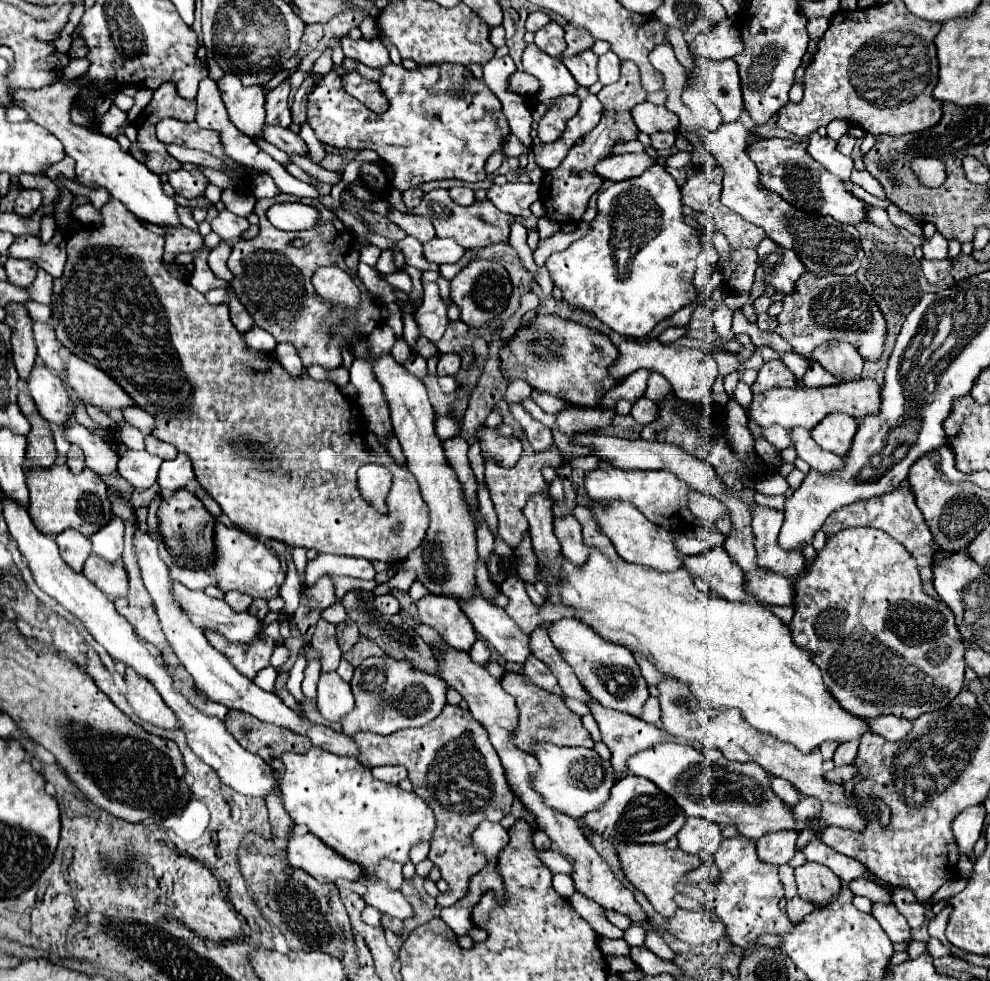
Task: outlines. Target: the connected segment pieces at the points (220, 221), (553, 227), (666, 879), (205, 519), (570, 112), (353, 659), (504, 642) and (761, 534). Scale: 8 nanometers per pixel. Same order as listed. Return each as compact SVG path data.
M228 209L220 211L218 217L210 225L212 225L212 231L218 233L224 241L236 241L236 239L240 239L242 233L246 233L248 227L250 227L246 217L238 217L238 215L230 213Z
M540 217L536 223L536 229L540 233L540 239L544 239L544 237L550 237L552 233L560 231L560 223L552 223L548 217Z
M628 843L628 845L618 845L616 847L616 855L620 859L624 877L646 895L646 899L652 903L652 907L662 915L662 917L672 917L678 909L678 905L674 903L674 895L676 895L676 883L686 881L686 873L690 869L696 869L702 861L698 855L688 855L680 849L668 849L666 845L636 845L636 843Z
M178 489L176 493L172 493L172 497L162 499L156 515L158 515L158 525L160 525L160 535L180 567L192 569L188 567L188 563L180 559L184 551L188 551L190 555L196 555L198 559L212 559L212 527L216 525L216 519L206 511L202 501L194 493L186 489Z
M565 95L558 98L549 108L548 113L538 125L538 137L543 143L549 143L560 139L564 133L566 123L574 117L574 111L578 111L580 99L576 95Z
M360 637L360 641L358 641L358 645L350 651L350 653L344 653L344 659L348 659L354 667L358 667L366 657L372 657L372 655L386 655L374 641L370 641L370 639L366 639L366 637Z
M476 593L472 603L460 603L460 607L472 621L476 633L482 639L488 639L506 663L522 665L530 657L528 637L520 631L514 619L506 615L504 609L492 605L480 593Z
M758 503L750 505L752 509L752 529L756 531L756 553L762 569L780 571L780 575L798 575L804 569L804 557L800 551L784 551L776 539L782 527L784 513L762 507Z

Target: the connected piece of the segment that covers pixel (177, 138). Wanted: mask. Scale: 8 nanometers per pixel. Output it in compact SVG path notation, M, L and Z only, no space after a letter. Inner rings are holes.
M162 119L156 125L156 137L162 143L176 143L176 145L186 145L192 149L208 151L212 155L220 155L228 165L234 165L234 161L228 161L224 157L224 147L216 135L216 131L208 131L198 127L194 121L192 123L182 123L176 119Z

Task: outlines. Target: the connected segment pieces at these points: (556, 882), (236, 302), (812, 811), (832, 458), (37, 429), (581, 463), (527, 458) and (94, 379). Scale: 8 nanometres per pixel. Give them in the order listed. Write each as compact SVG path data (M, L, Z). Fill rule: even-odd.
M554 875L552 885L556 889L556 893L566 897L566 899L574 893L574 881L570 875Z
M230 295L228 307L230 307L230 319L232 319L232 323L236 325L236 329L238 329L242 335L244 335L244 331L250 331L250 329L254 327L252 315L248 315L246 307L240 303L240 299L236 299L236 295Z
M804 797L793 808L793 813L798 820L818 818L821 813L820 801L814 797Z
M804 427L790 429L790 439L794 443L794 449L796 449L798 457L802 461L806 461L812 469L816 469L820 473L830 473L830 471L838 471L838 469L844 467L842 457L820 449L814 443L814 439L810 437L810 431L804 431Z
M20 391L18 405L24 413L24 417L30 421L32 429L26 435L28 447L26 447L26 465L24 471L32 467L50 467L56 461L56 445L50 431L50 423L44 421L32 403L32 397L26 391Z
M593 455L588 457L574 458L569 462L572 468L580 468L585 470L586 472L590 472L598 468L599 463L600 459Z
M550 447L546 451L536 451L536 453L524 453L520 457L520 461L516 463L516 467L510 467L510 469L504 469L504 467L498 467L496 463L492 463L492 459L486 461L486 485L488 485L488 491L490 491L490 497L494 501L494 507L496 507L496 513L498 513L498 535L510 545L510 547L516 547L524 533L528 531L528 521L524 519L524 505L528 501L530 495L538 493L538 491L544 491L546 489L546 481L542 477L542 467L550 465L550 467L560 467L560 453L556 447Z
M70 355L66 373L74 393L88 405L94 405L102 411L136 407L134 399L120 385L116 385L114 379L76 355Z

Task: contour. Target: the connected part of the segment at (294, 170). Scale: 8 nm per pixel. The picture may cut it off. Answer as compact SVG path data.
M290 163L285 166L286 170L292 174L294 177L297 179L300 179L306 183L310 183L310 185L316 186L319 181L315 179L314 177L310 176L306 172L304 172L301 168L299 168L297 165L294 163Z

